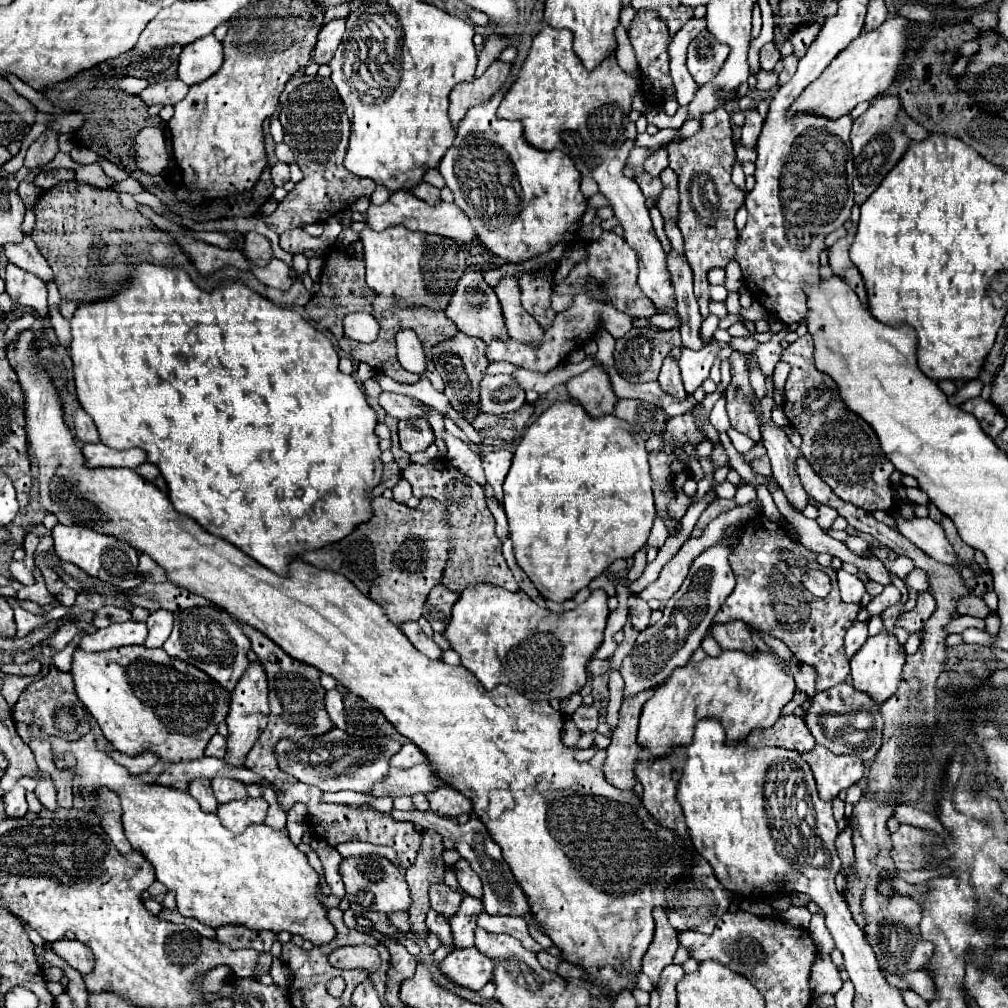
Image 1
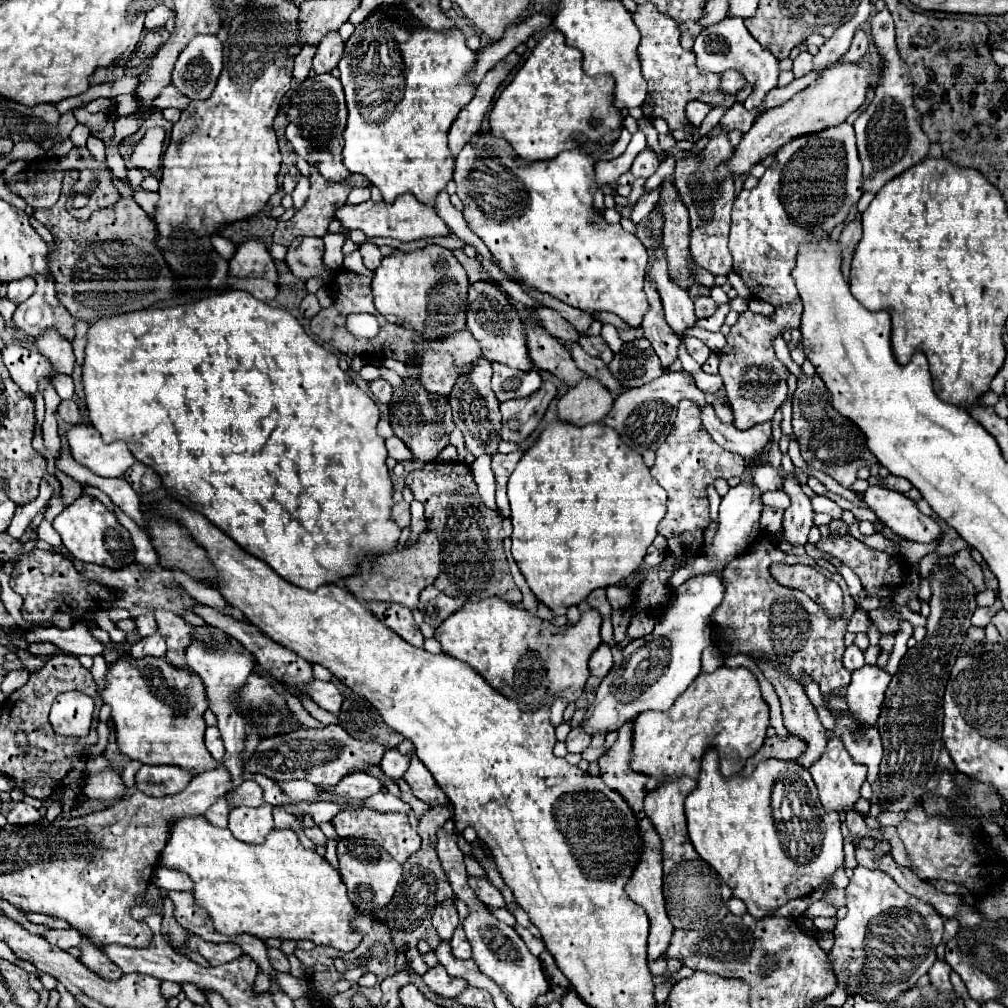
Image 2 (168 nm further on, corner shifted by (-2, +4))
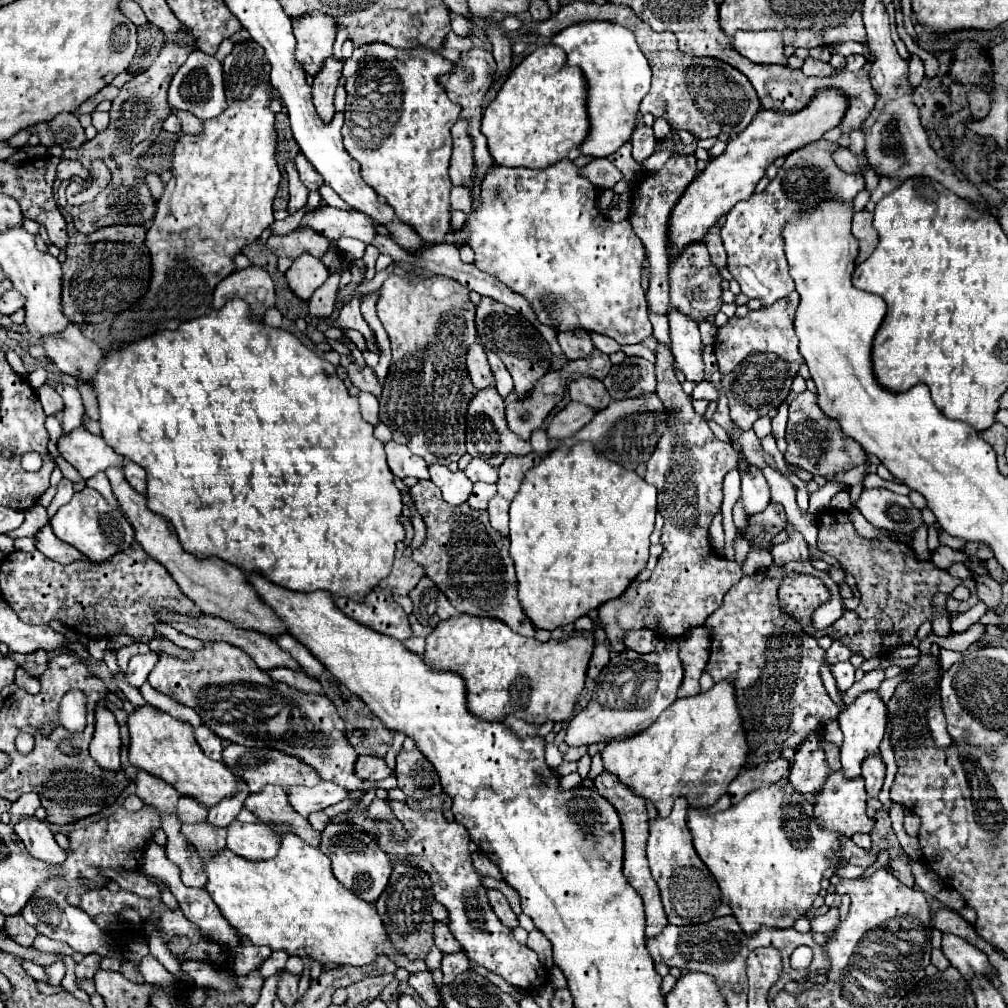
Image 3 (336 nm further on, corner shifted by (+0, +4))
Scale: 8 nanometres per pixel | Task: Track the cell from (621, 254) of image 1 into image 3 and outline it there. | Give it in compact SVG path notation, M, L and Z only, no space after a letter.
M563 159L543 171L529 171L529 169L507 169L507 167L499 167L495 165L495 169L491 169L491 173L487 173L487 181L483 181L483 199L481 199L481 205L477 209L473 209L467 217L467 223L463 227L463 231L469 235L469 245L473 247L475 251L475 265L497 277L501 283L505 283L511 291L523 295L533 313L537 315L537 319L555 329L555 331L589 331L589 333L599 333L599 335L607 335L607 337L613 337L617 343L621 345L631 345L631 343L641 343L645 341L653 329L651 329L651 323L649 323L649 317L647 317L647 301L645 301L645 293L641 289L641 263L643 263L643 257L645 257L645 251L643 251L643 243L641 239L633 233L631 229L631 223L625 219L621 223L611 223L603 217L603 213L597 209L597 187L593 183L589 183L585 177L579 175L579 169L569 161L569 159Z

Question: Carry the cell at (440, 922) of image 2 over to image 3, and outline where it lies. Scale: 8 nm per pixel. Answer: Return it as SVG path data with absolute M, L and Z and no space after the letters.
M435 923L435 945L443 955L447 953L459 953L463 951L459 943L455 943L455 937L451 937L451 931L445 923Z

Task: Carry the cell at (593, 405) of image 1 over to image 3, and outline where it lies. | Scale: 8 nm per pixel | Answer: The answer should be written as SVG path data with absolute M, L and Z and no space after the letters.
M569 403L563 411L559 411L549 427L547 427L547 435L549 439L565 439L575 435L581 427L585 427L589 421L593 419L593 413L587 409L587 405L579 405L579 403Z

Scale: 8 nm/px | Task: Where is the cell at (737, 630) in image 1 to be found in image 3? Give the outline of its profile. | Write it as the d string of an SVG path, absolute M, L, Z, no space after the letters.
M819 733L805 741L795 755L795 765L791 769L791 785L797 793L801 793L811 805L815 805L815 795L823 789L831 769L825 761L823 739Z

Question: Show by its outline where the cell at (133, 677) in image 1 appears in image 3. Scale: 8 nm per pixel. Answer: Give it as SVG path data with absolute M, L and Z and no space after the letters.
M151 705L137 707L133 715L127 719L129 733L131 733L131 745L129 745L129 761L153 777L163 779L165 783L173 785L179 795L193 797L199 805L205 809L211 809L219 801L235 795L235 789L239 789L239 783L235 781L235 775L223 761L213 761L205 757L205 753L199 749L193 727L187 723L181 723L173 719L171 715L157 711Z

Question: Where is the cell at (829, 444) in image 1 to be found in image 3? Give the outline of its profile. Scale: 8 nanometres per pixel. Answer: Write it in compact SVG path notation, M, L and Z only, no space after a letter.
M811 391L799 393L789 405L789 421L787 421L787 435L785 435L787 451L783 455L785 463L805 469L813 475L823 475L823 477L831 475L831 473L847 471L857 465L865 465L867 455L865 455L863 447L859 447L857 441L847 441L847 437L843 433L831 437L833 431L841 431L841 429L837 429L837 425L833 421L829 421L825 417L825 413L819 409L817 395L813 395Z

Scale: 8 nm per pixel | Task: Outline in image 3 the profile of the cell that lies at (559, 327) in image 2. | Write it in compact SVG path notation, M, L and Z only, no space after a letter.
M557 333L557 341L569 361L585 359L593 351L589 333Z

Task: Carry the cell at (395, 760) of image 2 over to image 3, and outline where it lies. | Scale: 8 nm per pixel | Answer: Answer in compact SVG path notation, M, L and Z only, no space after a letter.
M359 757L355 763L355 775L363 781L381 781L393 775L393 771L379 757Z

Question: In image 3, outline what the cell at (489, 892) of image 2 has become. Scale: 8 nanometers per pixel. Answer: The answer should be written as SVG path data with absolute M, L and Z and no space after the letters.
M489 889L489 901L491 901L491 907L493 907L493 911L495 911L495 915L499 917L499 921L505 925L505 927L509 927L509 929L515 929L515 927L519 927L519 921L517 921L517 915L513 913L513 909L509 907L509 903L507 903L507 899L505 899L505 895L501 893L501 891L495 891L495 889Z

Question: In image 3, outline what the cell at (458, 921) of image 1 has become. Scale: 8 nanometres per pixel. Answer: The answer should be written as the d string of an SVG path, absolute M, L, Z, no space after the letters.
M453 953L453 955L443 955L441 961L441 971L443 971L443 983L441 985L449 985L461 971L465 971L469 967L467 955L465 953Z

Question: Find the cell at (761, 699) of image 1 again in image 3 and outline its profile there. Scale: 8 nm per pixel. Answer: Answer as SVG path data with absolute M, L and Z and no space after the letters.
M721 681L715 683L707 693L677 699L675 705L671 705L671 709L667 709L667 713L663 713L649 729L639 733L639 737L631 737L631 741L611 741L611 745L605 745L601 759L603 769L615 775L635 795L651 801L659 817L669 817L677 797L685 797L689 805L697 809L711 807L719 797L727 793L729 783L739 775L747 761L747 743L743 737L743 727L739 725L739 711L735 709L735 693L731 683Z

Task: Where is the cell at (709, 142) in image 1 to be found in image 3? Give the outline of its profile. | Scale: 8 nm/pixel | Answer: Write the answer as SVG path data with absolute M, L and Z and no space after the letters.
M711 227L707 239L705 239L705 245L709 249L709 255L711 255L711 261L717 269L723 269L727 265L727 257L725 257L725 249L723 249L723 243L721 243L721 237L719 237L719 227Z

